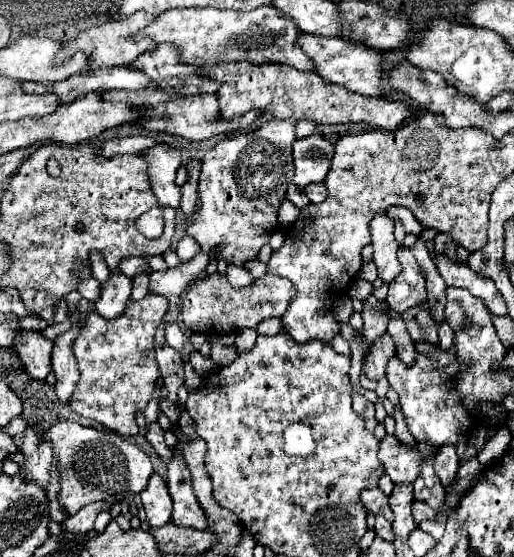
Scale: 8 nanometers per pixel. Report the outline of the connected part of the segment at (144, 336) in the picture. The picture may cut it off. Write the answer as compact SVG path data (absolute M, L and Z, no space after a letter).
M147 293L143 299L133 301L129 299L129 307L123 315L119 315L117 319L105 319L101 315L97 315L97 311L87 313L85 317L85 325L81 327L81 333L75 341L75 359L79 363L79 371L81 371L81 379L73 391L73 399L69 399L69 407L87 417L93 419L121 435L137 435L139 427L135 421L137 411L143 411L147 407L147 403L153 399L155 389L157 389L157 381L159 381L159 367L155 361L155 329L157 325L163 321L165 313L167 313L169 301L165 301L163 295L155 295L155 293Z

